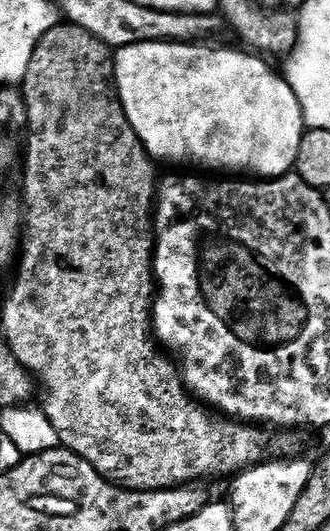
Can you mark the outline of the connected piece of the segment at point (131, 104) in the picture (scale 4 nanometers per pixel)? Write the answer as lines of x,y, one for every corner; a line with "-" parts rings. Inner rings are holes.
137,43
130,45
115,53
115,76
113,84
119,94
119,101
123,104
125,115
137,131
141,143
147,148
148,153
156,162
172,161
175,165
191,164
195,171
206,171
211,175
250,175
255,179
270,179
273,177
286,177
294,170
297,159
297,147
303,134
305,126
303,124
303,109
299,106
297,95
287,86
286,80
279,77
266,65
264,58
259,55
247,53
233,53
229,49
219,49
223,47
206,47
202,45
171,45
165,43

